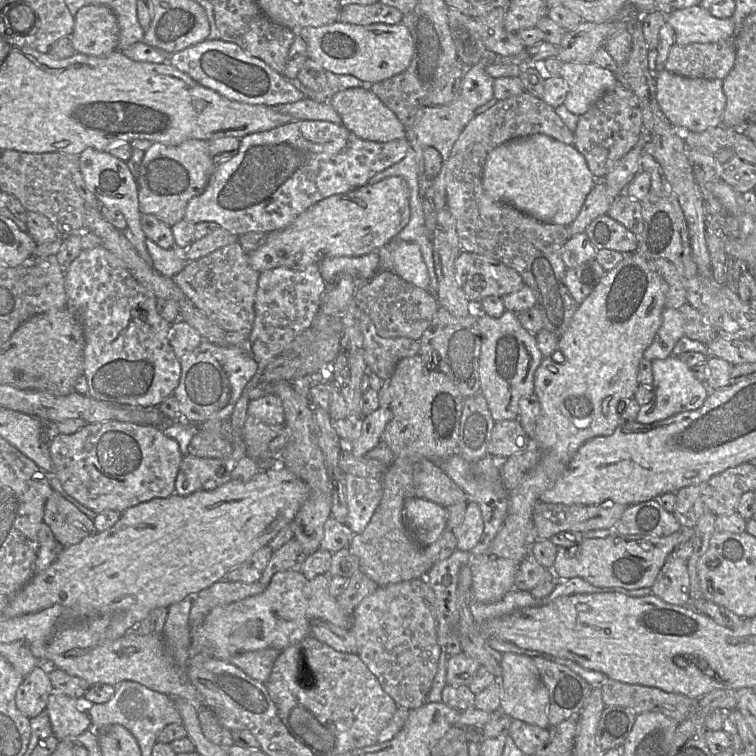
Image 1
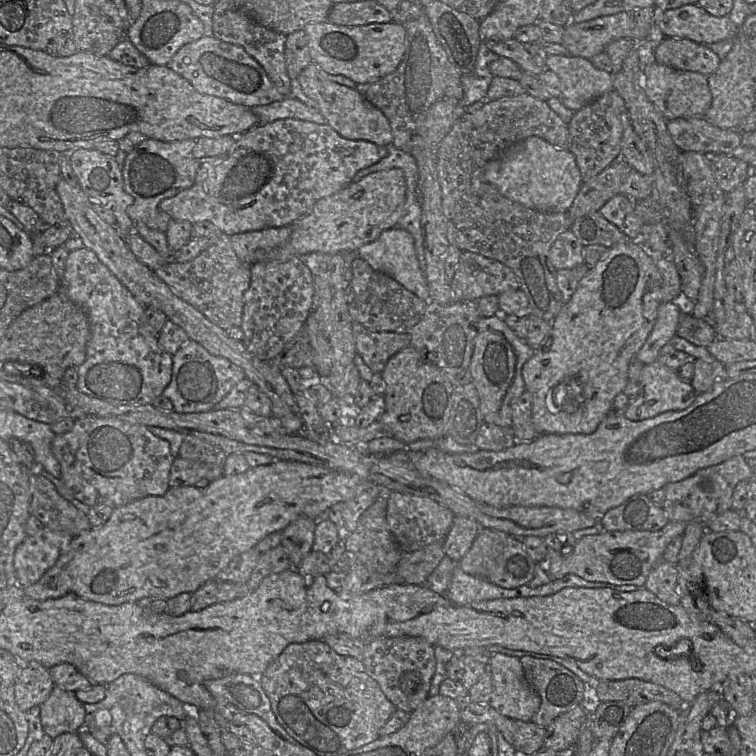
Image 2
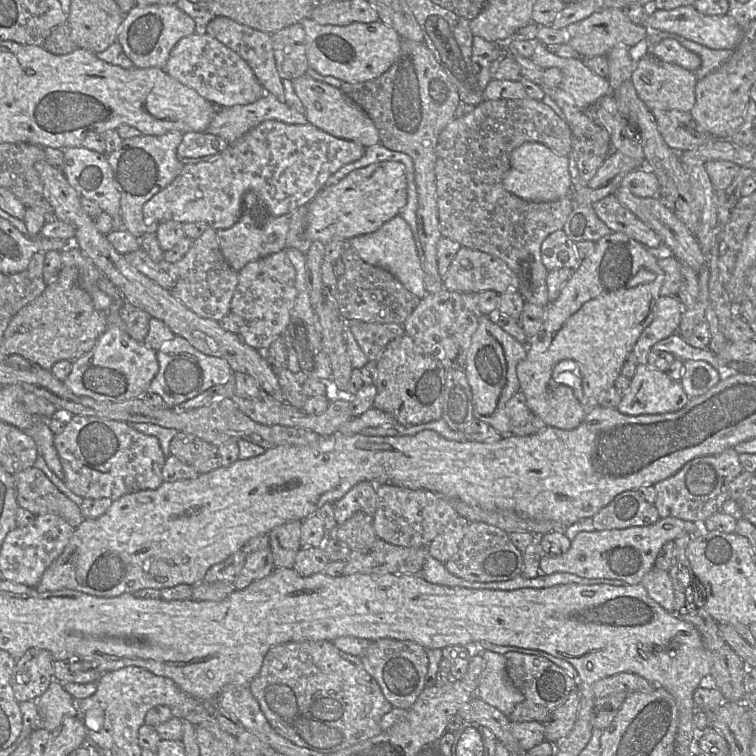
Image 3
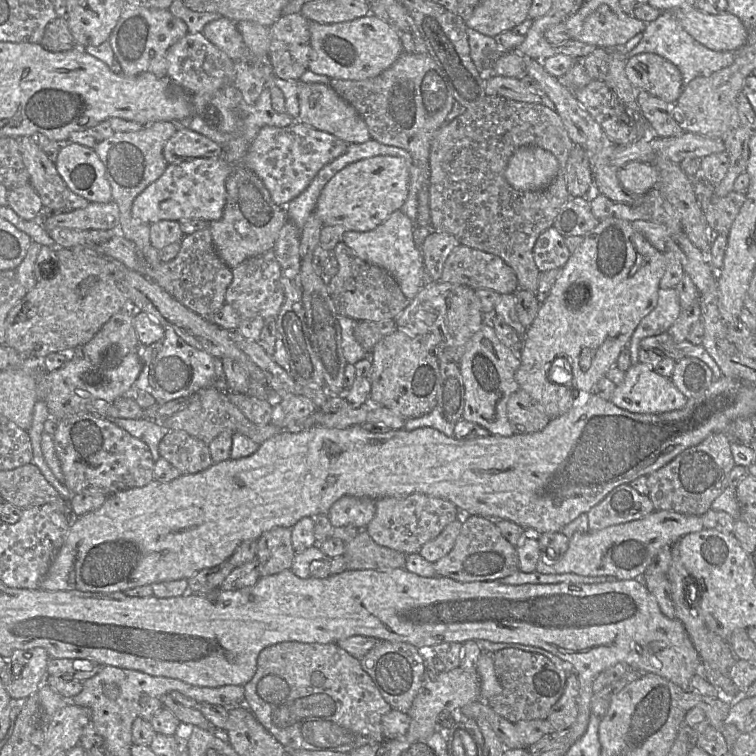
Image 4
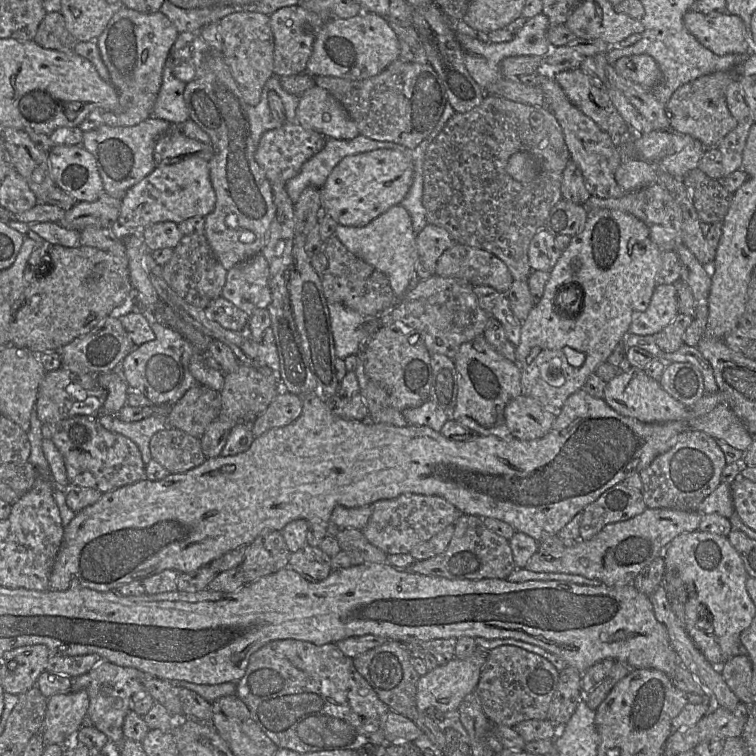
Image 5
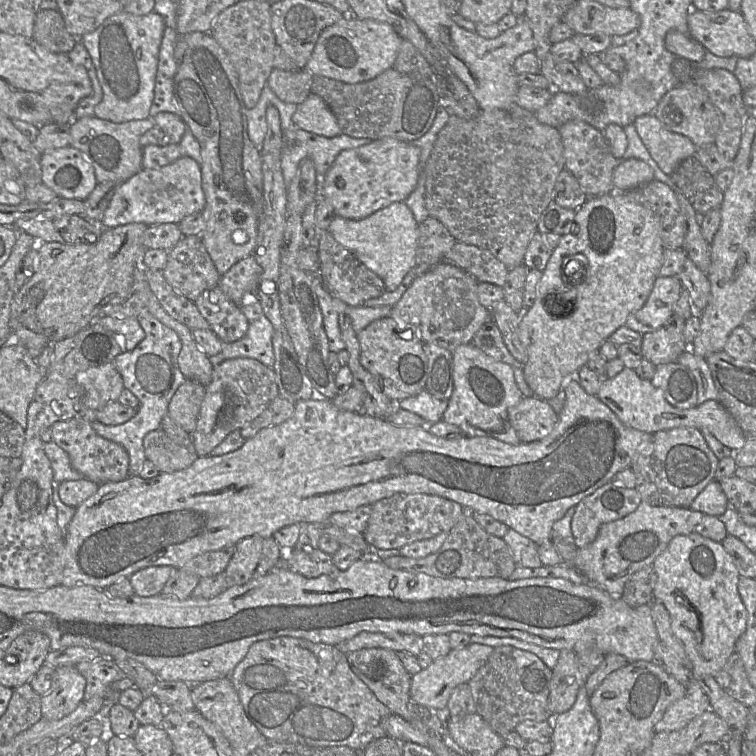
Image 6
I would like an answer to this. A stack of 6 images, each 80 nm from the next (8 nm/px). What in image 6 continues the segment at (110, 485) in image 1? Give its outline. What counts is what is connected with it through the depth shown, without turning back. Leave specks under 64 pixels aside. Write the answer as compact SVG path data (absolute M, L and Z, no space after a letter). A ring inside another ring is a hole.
M76 418L57 421L50 427L50 431L52 441L68 453L72 467L84 478L101 485L129 477L127 451L121 445L99 436L92 428L91 422Z

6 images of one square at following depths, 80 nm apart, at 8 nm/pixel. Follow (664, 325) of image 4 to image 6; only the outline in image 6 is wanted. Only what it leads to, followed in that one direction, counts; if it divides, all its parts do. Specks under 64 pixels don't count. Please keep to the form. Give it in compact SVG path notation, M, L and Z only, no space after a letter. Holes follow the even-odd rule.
M658 276L647 301L641 309L628 316L625 326L641 335L656 331L673 315L673 307L679 298L681 289L682 285L678 277Z

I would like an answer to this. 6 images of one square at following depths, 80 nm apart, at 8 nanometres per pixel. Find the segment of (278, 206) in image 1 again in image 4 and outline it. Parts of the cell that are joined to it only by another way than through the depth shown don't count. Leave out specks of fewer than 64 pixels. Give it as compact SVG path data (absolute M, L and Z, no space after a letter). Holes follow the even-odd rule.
M298 121L285 127L264 126L250 143L241 164L262 180L275 204L286 207L309 186L321 168L345 153L348 145L332 134ZM222 156L196 158L178 164L168 164L163 174L141 192L133 201L132 215L144 223L161 220L185 221L203 219L208 222L221 219L226 203L226 180L233 166Z

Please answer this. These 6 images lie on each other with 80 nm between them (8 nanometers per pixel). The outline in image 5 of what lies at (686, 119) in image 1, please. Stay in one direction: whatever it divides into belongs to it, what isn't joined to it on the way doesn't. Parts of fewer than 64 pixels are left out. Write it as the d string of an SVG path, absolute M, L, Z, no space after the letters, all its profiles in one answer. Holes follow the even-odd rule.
M646 54L621 57L612 66L619 75L644 89L658 85L663 79L658 63Z

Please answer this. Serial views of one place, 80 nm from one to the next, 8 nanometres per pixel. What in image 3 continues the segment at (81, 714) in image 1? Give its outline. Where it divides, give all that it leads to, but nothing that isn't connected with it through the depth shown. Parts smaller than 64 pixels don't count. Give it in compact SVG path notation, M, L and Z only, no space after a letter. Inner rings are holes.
M53 680L48 689L35 700L42 720L42 728L51 732L61 724L66 716L78 716L75 701L76 699L64 690L62 683Z

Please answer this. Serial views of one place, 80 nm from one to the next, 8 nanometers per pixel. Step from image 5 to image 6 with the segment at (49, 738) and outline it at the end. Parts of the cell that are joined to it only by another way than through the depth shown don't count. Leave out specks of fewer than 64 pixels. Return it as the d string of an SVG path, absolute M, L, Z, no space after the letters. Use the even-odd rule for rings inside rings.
M76 666L56 668L52 689L41 696L42 717L59 720L72 713L84 701L86 679Z

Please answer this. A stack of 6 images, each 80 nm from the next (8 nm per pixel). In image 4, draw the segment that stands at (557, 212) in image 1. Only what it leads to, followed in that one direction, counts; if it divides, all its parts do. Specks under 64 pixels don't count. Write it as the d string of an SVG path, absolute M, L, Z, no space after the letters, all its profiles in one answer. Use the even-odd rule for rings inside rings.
M522 146L510 157L504 177L516 190L538 191L552 182L558 167L558 161L551 152L537 146Z

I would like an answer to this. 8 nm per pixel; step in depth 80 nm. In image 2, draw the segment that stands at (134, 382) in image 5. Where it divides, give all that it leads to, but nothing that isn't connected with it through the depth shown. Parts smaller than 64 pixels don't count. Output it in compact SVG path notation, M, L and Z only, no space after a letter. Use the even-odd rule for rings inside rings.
M189 339L172 355L171 381L162 395L171 400L175 412L208 412L219 409L221 401L245 378L242 368L224 357L210 354L202 345Z

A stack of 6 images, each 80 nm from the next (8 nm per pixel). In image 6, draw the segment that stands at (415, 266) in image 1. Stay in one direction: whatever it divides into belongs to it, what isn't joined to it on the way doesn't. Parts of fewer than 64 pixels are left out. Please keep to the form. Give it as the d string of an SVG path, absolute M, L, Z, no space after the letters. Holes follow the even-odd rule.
M399 201L359 220L334 215L329 231L339 244L384 281L387 291L394 291L417 262L418 227L412 211L404 201Z

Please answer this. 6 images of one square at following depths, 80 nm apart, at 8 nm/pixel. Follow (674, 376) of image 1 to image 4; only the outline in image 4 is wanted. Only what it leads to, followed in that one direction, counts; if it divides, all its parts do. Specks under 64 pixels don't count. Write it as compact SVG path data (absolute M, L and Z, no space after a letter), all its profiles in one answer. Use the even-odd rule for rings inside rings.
M645 364L632 365L621 384L616 385L611 402L617 407L638 414L661 414L682 409L687 398L675 387L669 378L657 374Z

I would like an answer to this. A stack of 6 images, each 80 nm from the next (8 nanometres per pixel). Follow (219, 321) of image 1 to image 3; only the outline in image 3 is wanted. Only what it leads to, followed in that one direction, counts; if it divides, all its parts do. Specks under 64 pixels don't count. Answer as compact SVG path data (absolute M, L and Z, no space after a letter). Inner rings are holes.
M209 228L196 239L186 255L177 262L153 261L141 248L123 254L129 264L166 289L197 315L219 321L231 311L231 300L238 284L238 271L225 260L219 246L217 229Z

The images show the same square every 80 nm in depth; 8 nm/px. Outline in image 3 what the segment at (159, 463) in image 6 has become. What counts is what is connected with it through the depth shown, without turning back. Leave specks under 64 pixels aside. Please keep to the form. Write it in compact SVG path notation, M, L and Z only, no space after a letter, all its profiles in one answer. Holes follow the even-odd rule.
M178 432L170 442L169 451L170 455L193 467L199 474L220 467L217 447L191 434Z

